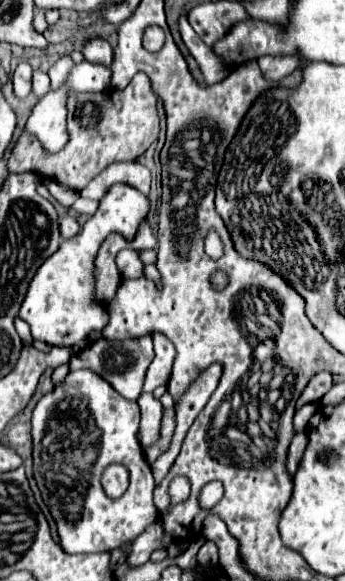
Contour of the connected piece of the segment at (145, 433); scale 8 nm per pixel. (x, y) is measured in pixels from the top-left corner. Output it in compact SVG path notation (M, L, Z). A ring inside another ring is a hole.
M88 369L68 373L58 387L54 387L48 395L44 395L38 401L36 409L32 411L34 479L38 483L42 499L46 501L48 511L56 521L62 551L70 555L108 553L120 547L122 543L134 541L148 525L152 525L158 519L158 511L152 503L154 477L150 473L150 465L144 459L142 445L152 445L154 439L158 439L160 419L162 419L162 403L154 399L150 393L140 395L138 403L126 401L120 393L114 391L110 383L102 381L102 377L98 377ZM114 461L126 465L130 471L130 487L118 501L106 497L100 485L100 475L104 467Z

